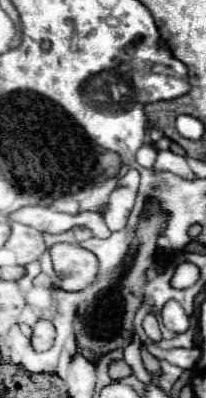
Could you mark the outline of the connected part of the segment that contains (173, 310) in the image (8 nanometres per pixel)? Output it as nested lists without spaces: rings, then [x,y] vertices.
[[[168,302],[162,308],[160,314],[162,314],[162,322],[164,322],[164,326],[168,330],[172,330],[172,332],[186,332],[190,320],[188,320],[188,316],[186,316],[186,312],[184,312],[184,308],[180,304]]]

